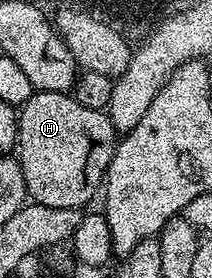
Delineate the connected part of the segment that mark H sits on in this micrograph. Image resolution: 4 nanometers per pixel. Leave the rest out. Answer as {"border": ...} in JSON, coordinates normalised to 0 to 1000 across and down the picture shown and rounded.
{"border":[[[160,327],[137,349],[137,363],[118,363],[104,385],[85,388],[80,399],[80,568],[108,612],[132,705],[142,705],[160,727],[189,730],[193,737],[231,737],[269,752],[307,752],[311,745],[406,748],[406,730],[420,727],[462,687],[472,698],[476,676],[491,669],[524,572],[542,561],[547,511],[552,475],[519,442],[519,421],[505,414],[500,396],[401,392],[401,378],[368,371],[349,338],[311,327]]]}

